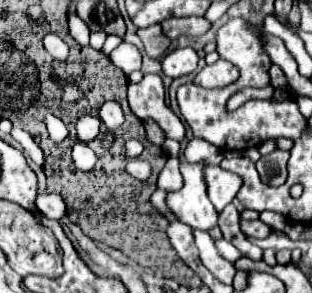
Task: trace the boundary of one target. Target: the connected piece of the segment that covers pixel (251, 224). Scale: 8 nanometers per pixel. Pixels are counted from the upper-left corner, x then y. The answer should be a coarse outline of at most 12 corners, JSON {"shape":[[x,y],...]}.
{"shape":[[240,220],[242,232],[266,238],[272,232],[262,220]]}

